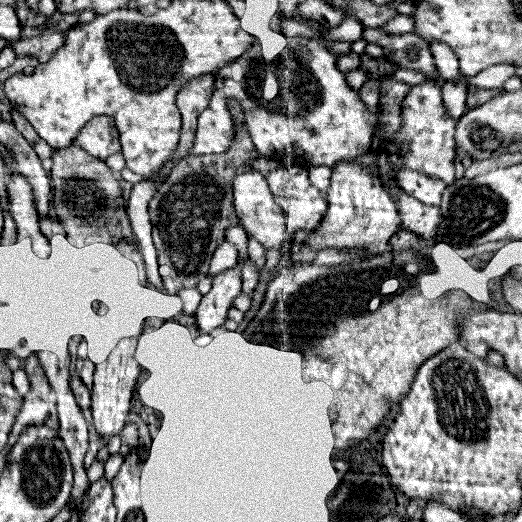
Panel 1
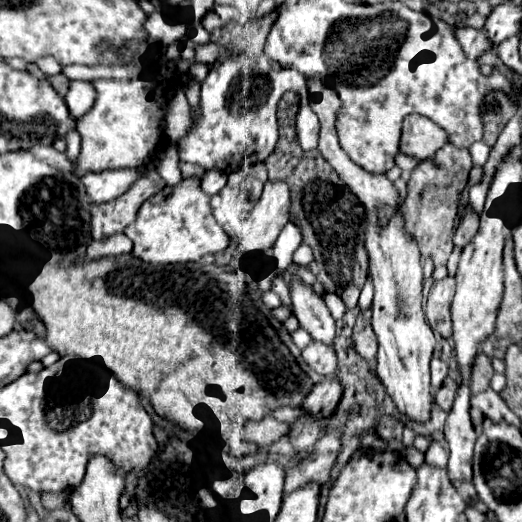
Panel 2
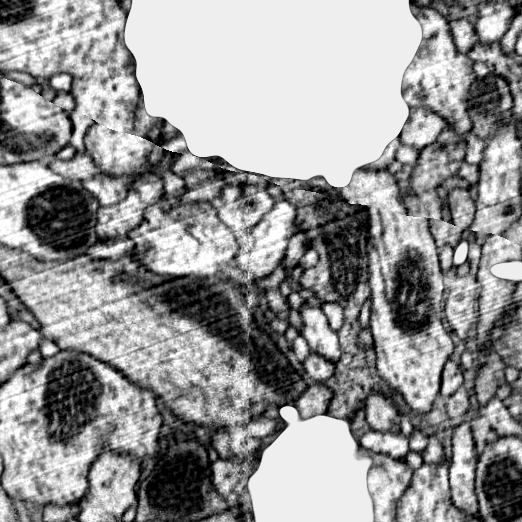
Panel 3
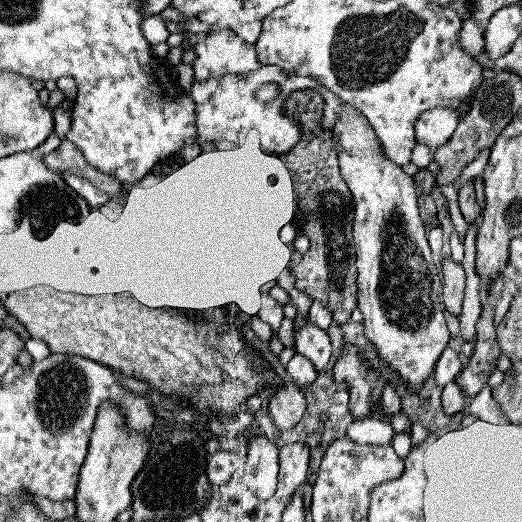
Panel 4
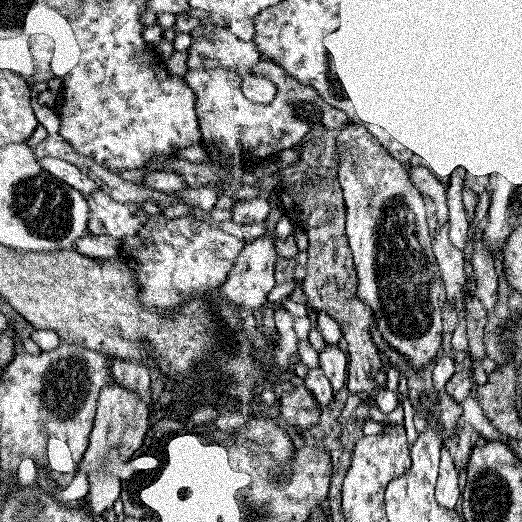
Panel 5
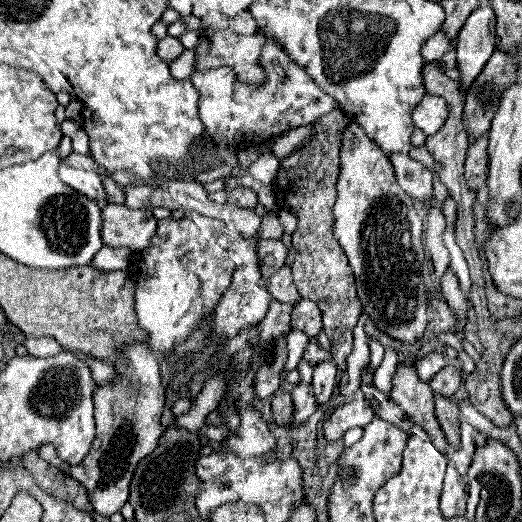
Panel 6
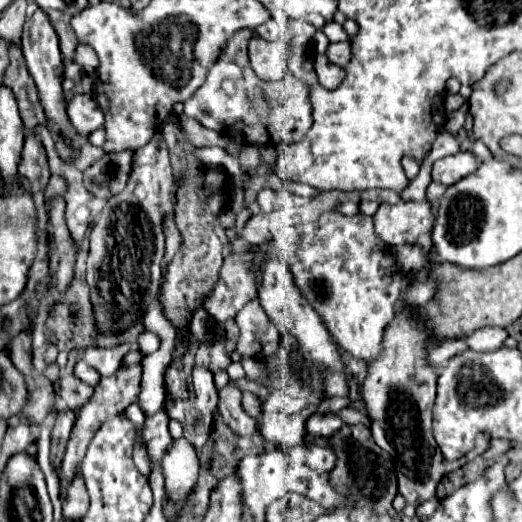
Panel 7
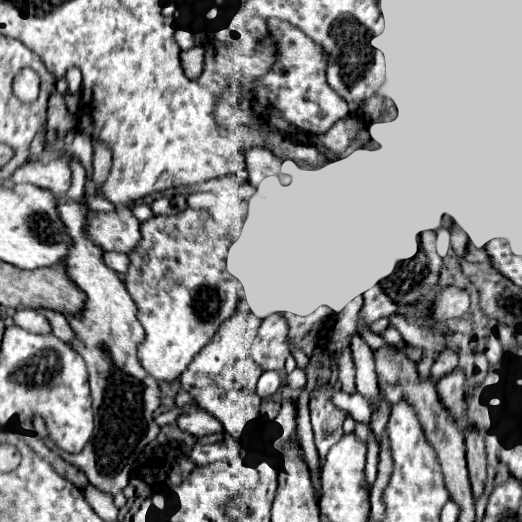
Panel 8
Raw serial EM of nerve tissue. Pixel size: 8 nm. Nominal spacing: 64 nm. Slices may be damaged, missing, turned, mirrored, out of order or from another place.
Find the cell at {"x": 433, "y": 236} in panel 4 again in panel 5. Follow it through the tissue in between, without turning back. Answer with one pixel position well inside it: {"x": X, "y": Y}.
{"x": 425, "y": 182}

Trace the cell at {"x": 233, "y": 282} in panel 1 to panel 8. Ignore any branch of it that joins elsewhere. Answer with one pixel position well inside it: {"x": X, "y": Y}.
{"x": 327, "y": 423}

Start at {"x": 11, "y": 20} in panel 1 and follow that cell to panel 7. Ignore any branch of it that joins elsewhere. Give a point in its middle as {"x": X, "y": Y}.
{"x": 42, "y": 56}

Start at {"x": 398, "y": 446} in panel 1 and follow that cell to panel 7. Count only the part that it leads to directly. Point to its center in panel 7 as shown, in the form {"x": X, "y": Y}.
{"x": 489, "y": 392}

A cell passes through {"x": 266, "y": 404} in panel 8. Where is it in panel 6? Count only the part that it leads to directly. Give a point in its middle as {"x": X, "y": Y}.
{"x": 282, "y": 411}

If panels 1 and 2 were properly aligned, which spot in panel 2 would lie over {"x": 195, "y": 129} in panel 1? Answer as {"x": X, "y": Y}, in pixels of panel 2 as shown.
{"x": 320, "y": 128}

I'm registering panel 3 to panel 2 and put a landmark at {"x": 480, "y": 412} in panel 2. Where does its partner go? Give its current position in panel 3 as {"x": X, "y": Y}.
{"x": 490, "y": 423}

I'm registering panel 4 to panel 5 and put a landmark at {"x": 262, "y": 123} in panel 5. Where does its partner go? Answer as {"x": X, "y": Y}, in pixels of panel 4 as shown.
{"x": 268, "y": 122}

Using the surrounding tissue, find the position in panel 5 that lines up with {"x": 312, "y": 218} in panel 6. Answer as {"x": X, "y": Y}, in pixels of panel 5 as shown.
{"x": 322, "y": 221}

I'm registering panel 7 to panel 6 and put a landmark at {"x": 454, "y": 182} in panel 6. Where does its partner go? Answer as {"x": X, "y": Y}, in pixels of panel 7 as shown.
{"x": 60, "y": 188}

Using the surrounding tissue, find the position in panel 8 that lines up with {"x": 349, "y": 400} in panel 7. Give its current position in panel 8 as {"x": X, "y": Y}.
{"x": 181, "y": 402}

